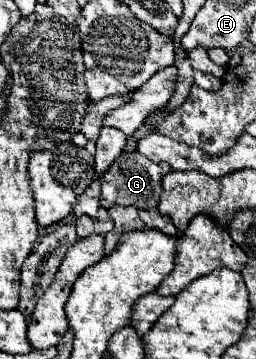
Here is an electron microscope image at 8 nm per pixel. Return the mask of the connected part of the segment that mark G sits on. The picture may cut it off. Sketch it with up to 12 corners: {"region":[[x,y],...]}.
{"region":[[121,153],[101,175],[101,207],[155,209],[167,163]]}

